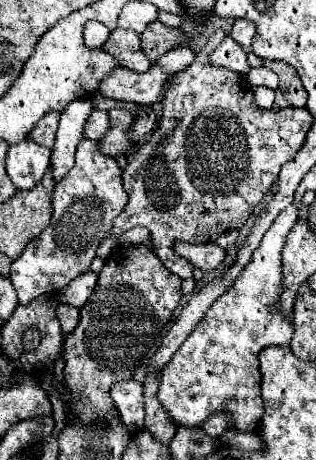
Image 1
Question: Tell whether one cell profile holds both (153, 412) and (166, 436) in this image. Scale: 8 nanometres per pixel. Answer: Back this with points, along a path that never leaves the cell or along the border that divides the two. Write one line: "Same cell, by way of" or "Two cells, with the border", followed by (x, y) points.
Same cell, by way of (159, 424)

